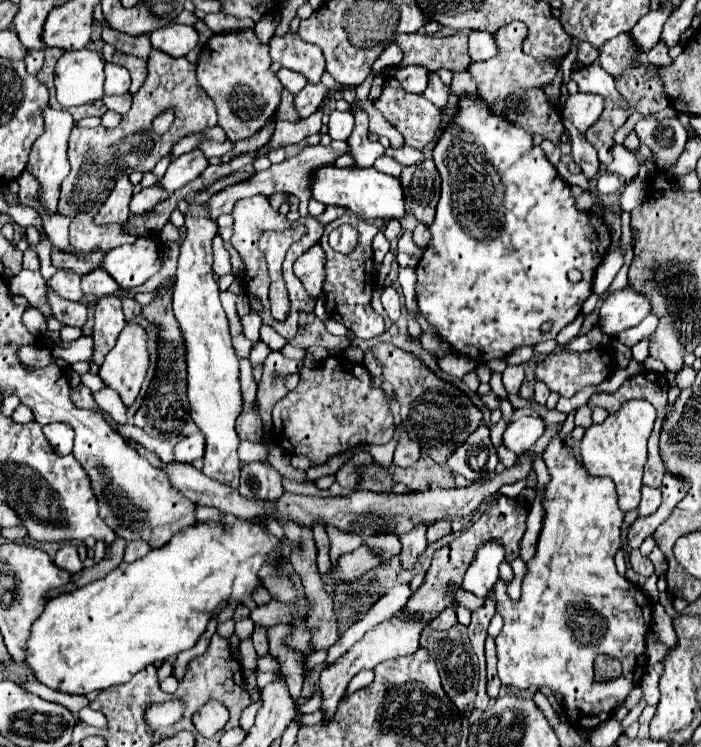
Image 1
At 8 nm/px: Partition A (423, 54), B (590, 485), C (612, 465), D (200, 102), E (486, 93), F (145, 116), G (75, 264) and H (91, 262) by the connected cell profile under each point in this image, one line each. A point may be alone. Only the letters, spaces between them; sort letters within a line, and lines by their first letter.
A
B
C
D F
E
G H

